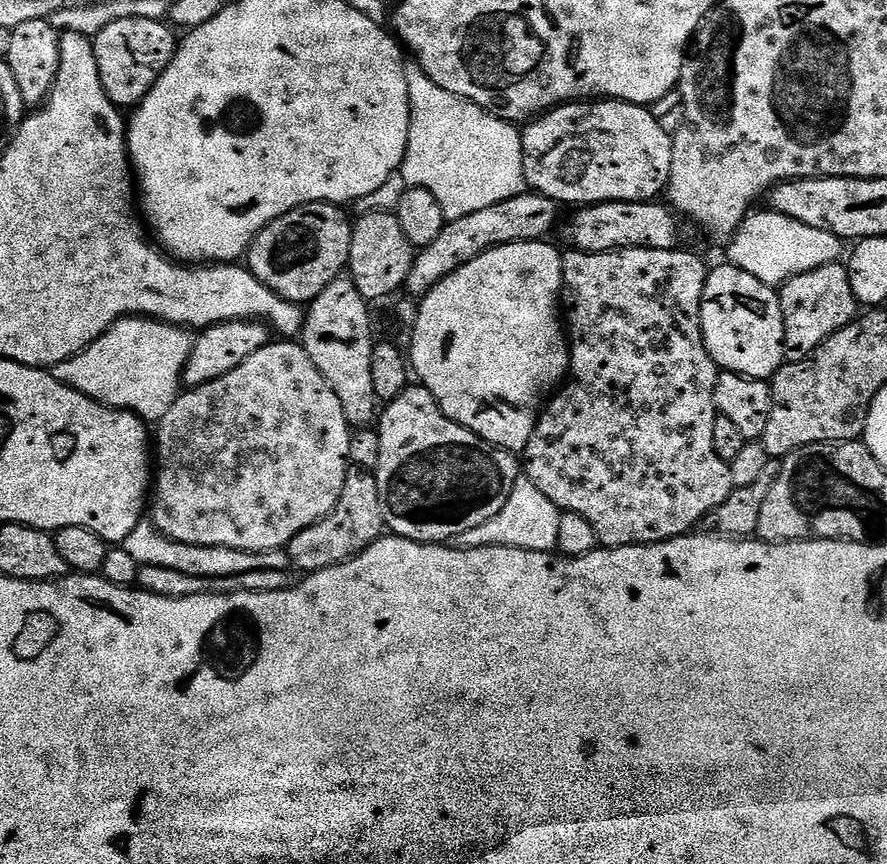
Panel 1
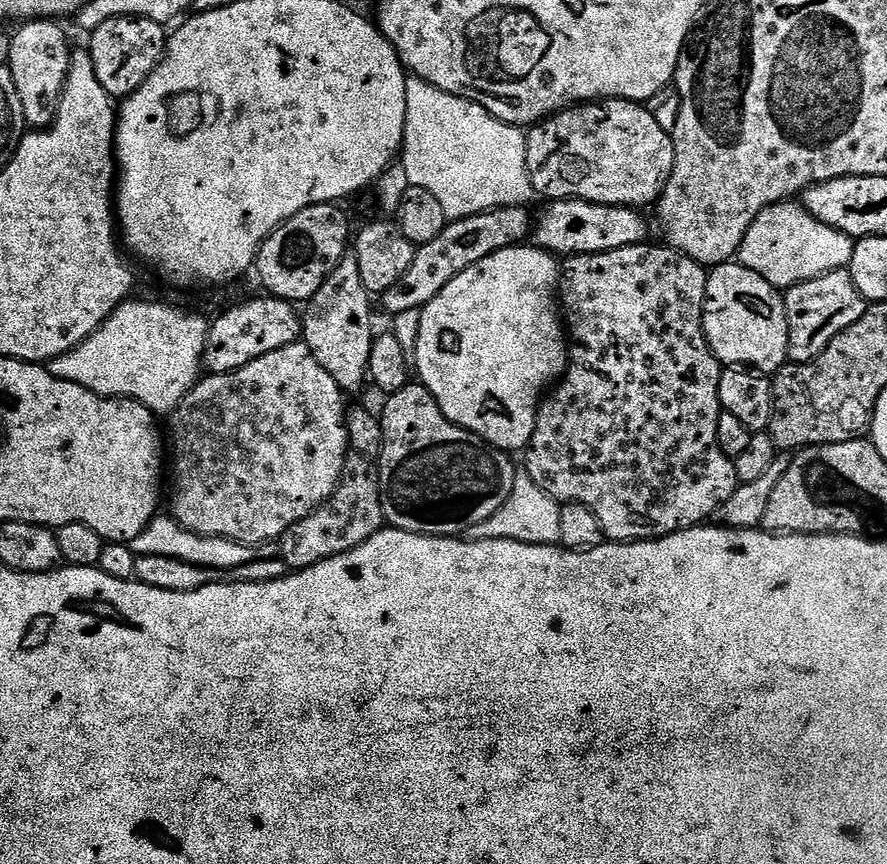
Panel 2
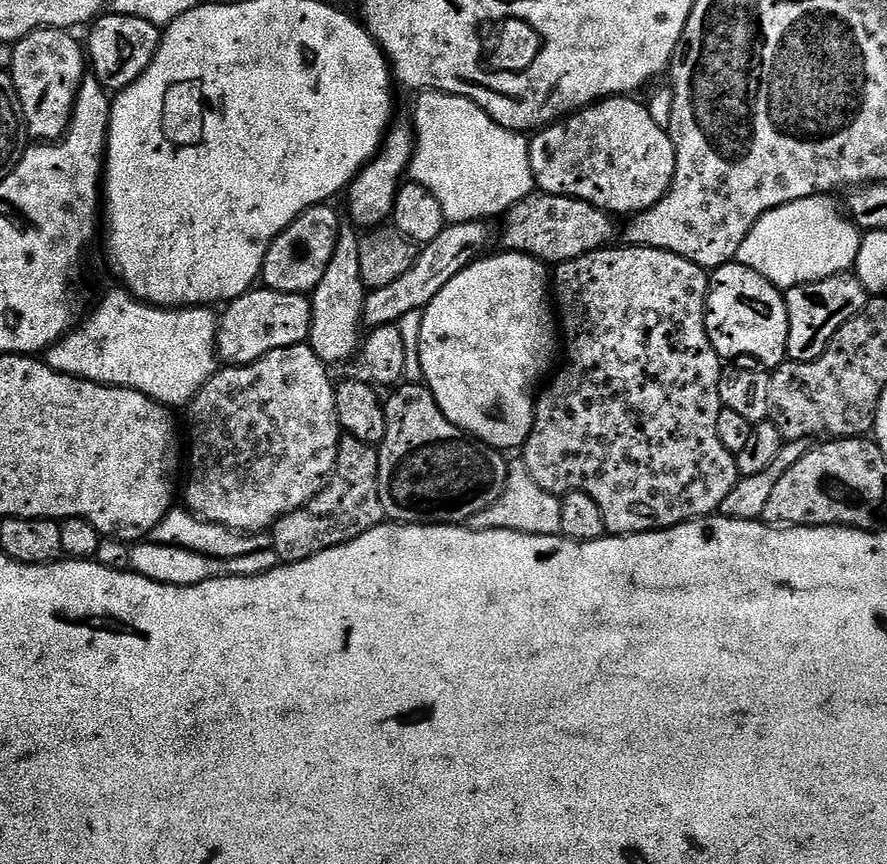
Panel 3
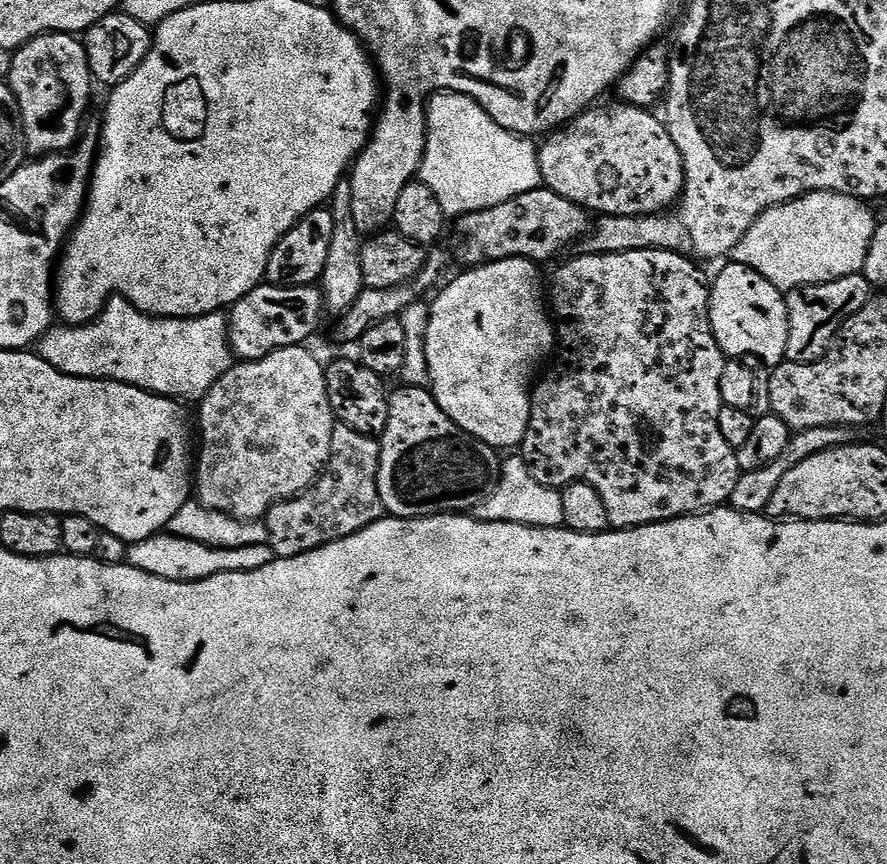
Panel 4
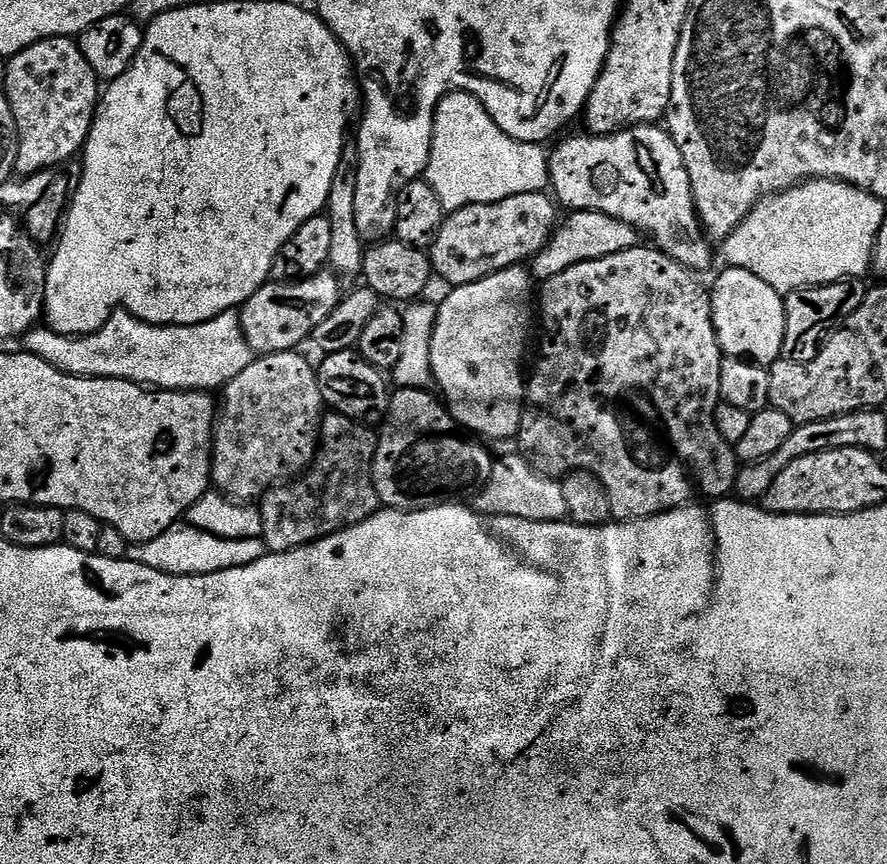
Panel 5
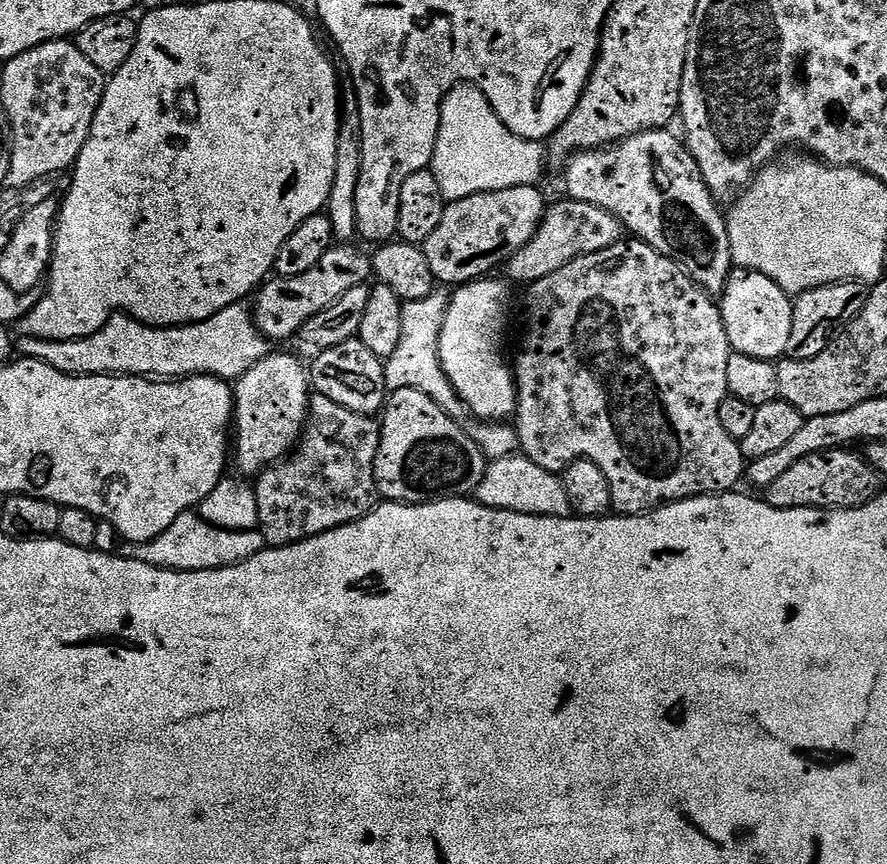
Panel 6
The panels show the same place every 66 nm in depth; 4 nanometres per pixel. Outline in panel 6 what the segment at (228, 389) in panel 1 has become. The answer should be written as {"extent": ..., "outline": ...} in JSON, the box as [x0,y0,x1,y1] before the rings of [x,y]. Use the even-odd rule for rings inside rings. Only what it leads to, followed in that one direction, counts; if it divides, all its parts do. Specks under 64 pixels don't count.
{"extent":[234,351,314,478],"outline":[[[273,351],[262,362],[258,362],[240,379],[235,381],[234,395],[236,410],[234,413],[234,468],[241,477],[255,478],[266,468],[279,464],[299,445],[304,435],[304,424],[308,421],[308,404],[312,401],[314,389],[309,369],[296,356],[287,356],[284,352]]]}

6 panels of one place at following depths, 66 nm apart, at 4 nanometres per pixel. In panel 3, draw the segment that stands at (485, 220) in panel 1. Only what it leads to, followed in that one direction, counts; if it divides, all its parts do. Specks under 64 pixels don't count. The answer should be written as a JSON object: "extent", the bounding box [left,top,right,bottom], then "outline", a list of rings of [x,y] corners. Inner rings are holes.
{"extent":[363,220,492,330],"outline":[[[482,220],[445,226],[442,234],[434,238],[434,242],[423,245],[419,249],[412,271],[390,282],[390,286],[371,289],[365,295],[363,327],[371,330],[387,324],[399,324],[402,318],[406,318],[406,314],[423,313],[428,303],[446,286],[446,282],[450,282],[458,273],[466,270],[485,255],[484,247],[487,246],[488,239],[492,236],[488,227],[489,225]]]}

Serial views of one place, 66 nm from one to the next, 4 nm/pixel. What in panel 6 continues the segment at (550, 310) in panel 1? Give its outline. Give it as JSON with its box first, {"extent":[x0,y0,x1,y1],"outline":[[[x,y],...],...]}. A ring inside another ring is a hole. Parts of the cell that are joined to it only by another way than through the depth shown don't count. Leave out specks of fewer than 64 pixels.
{"extent":[440,278,516,422],"outline":[[[481,278],[457,287],[451,293],[440,331],[442,370],[465,409],[471,415],[473,412],[476,415],[473,417],[480,422],[504,422],[516,410],[516,377],[509,357],[508,360],[504,357],[513,289],[503,279],[492,279],[496,278]]]}

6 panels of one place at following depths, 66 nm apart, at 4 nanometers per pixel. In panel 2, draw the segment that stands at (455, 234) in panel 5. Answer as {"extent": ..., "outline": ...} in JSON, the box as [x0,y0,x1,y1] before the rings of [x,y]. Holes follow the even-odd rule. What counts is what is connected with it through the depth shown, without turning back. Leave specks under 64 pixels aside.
{"extent":[530,200,649,258],"outline":[[[554,200],[547,207],[541,216],[535,217],[530,240],[535,247],[543,248],[557,258],[609,252],[642,244],[649,239],[645,213],[634,208],[591,204],[585,200]]]}

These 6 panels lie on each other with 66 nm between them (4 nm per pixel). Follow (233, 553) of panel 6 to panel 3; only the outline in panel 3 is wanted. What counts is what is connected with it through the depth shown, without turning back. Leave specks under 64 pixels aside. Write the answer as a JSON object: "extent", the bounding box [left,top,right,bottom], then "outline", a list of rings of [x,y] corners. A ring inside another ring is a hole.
{"extent":[130,542,281,586],"outline":[[[136,542],[131,545],[132,553],[130,562],[131,571],[137,572],[142,578],[150,578],[150,582],[162,582],[166,586],[198,586],[202,582],[210,582],[218,578],[230,578],[231,576],[257,576],[274,570],[281,564],[278,554],[271,547],[266,550],[258,550],[258,554],[245,554],[242,558],[210,558],[206,554],[194,554],[194,550],[182,550],[178,546],[162,546],[151,542]]]}

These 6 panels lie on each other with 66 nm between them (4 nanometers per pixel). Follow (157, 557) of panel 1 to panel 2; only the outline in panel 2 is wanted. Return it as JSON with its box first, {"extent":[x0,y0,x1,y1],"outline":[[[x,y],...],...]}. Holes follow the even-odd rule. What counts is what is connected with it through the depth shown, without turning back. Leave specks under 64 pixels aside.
{"extent":[130,514,278,572],"outline":[[[157,514],[156,517],[134,538],[130,545],[137,556],[157,556],[158,558],[178,558],[178,562],[190,562],[190,566],[202,566],[229,572],[238,566],[250,566],[250,562],[259,560],[274,560],[278,556],[275,543],[243,544],[230,538],[217,536],[203,536],[186,530],[179,522],[173,520],[171,515]]]}

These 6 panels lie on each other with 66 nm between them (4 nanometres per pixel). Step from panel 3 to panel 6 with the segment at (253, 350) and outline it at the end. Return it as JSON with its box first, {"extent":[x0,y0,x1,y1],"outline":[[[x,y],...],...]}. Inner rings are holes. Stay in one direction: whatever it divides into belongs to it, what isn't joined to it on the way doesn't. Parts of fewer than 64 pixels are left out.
{"extent":[254,242,372,342],"outline":[[[348,242],[334,246],[324,255],[322,262],[314,266],[314,270],[306,270],[306,274],[294,278],[281,276],[269,279],[255,293],[254,319],[265,340],[275,342],[288,340],[291,336],[299,337],[302,326],[306,326],[306,322],[310,322],[314,314],[322,314],[322,310],[334,306],[334,302],[338,302],[338,298],[342,298],[346,290],[354,290],[354,286],[369,283],[372,257],[367,251],[359,252],[352,247],[356,246]]]}

